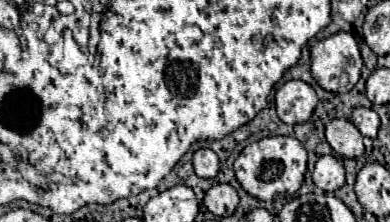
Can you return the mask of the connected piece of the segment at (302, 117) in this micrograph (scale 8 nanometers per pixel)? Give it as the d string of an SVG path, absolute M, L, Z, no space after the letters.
M290 80L276 92L276 114L284 124L306 122L318 104L318 96L310 84Z

